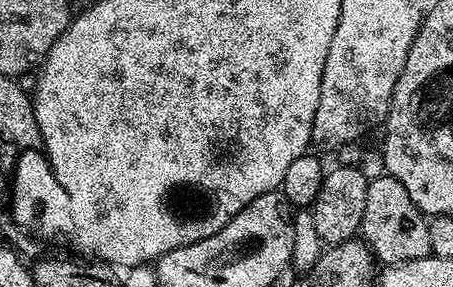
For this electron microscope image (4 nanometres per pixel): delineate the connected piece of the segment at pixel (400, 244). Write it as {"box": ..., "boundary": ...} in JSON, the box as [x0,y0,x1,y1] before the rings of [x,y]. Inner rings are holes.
{"box":[360,173,432,265],"boundary":[[[387,173],[368,180],[366,213],[362,213],[360,235],[373,255],[384,265],[418,261],[432,254],[428,219],[420,212],[418,205],[410,201],[410,193],[406,193],[402,181]]]}

